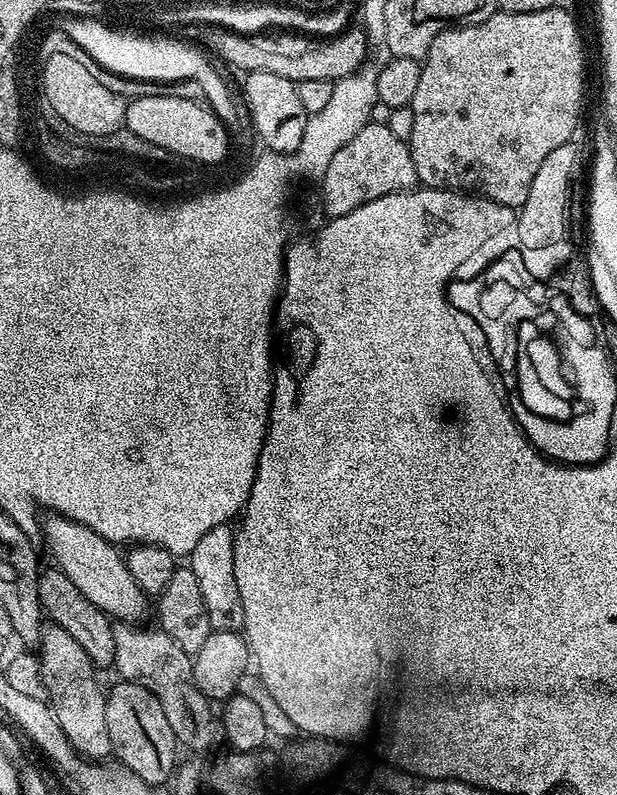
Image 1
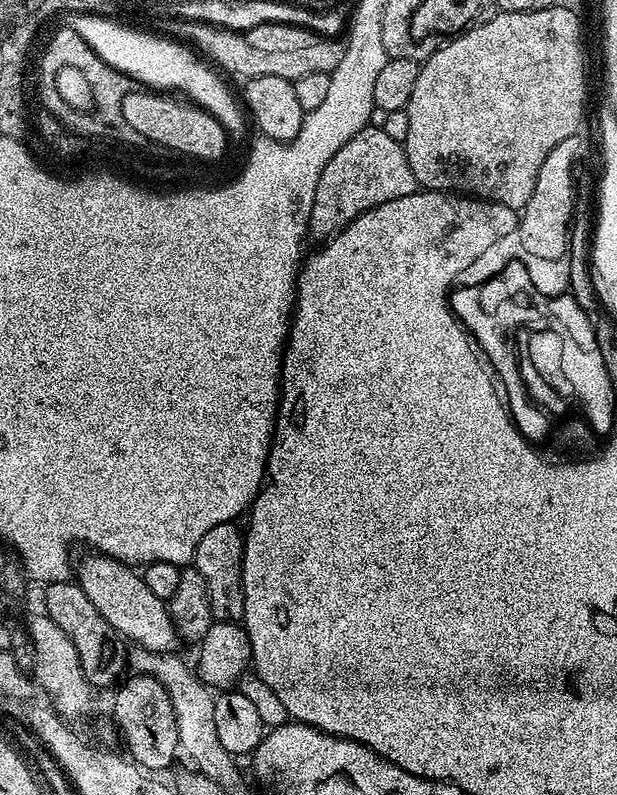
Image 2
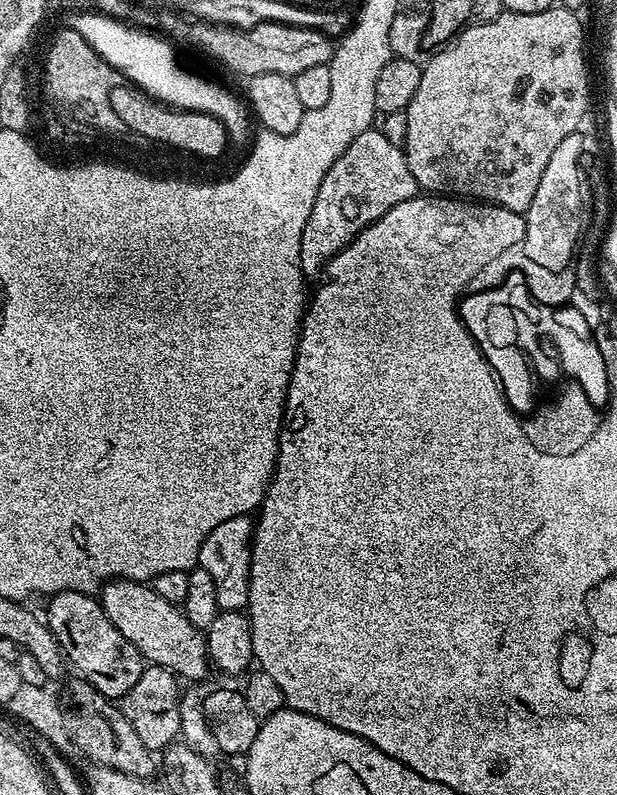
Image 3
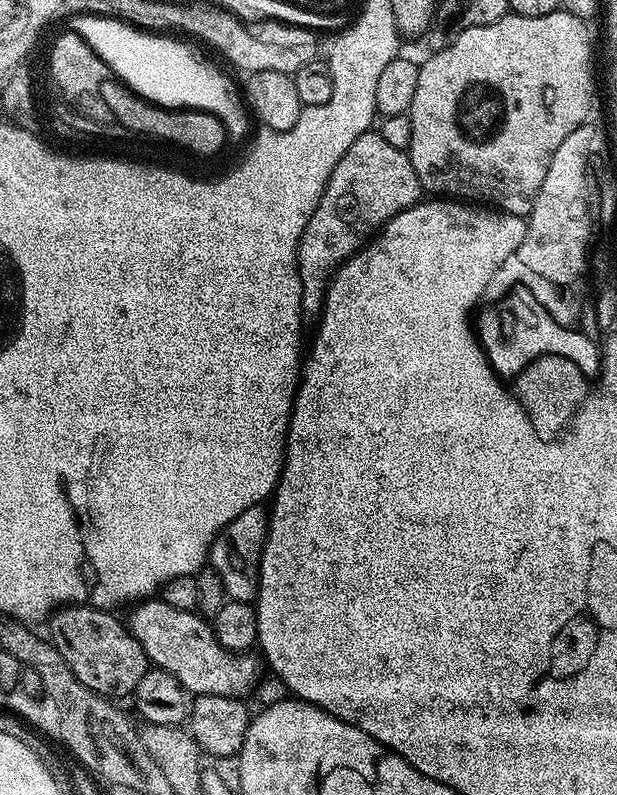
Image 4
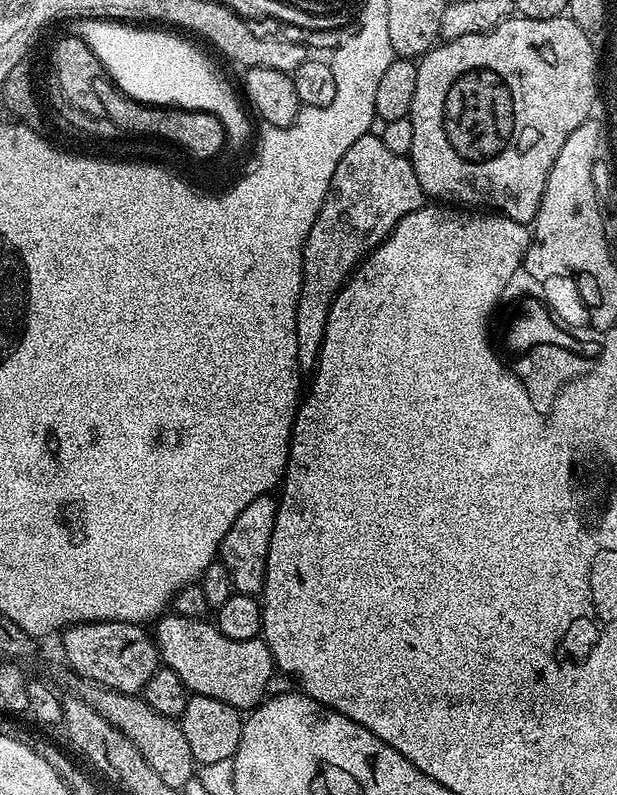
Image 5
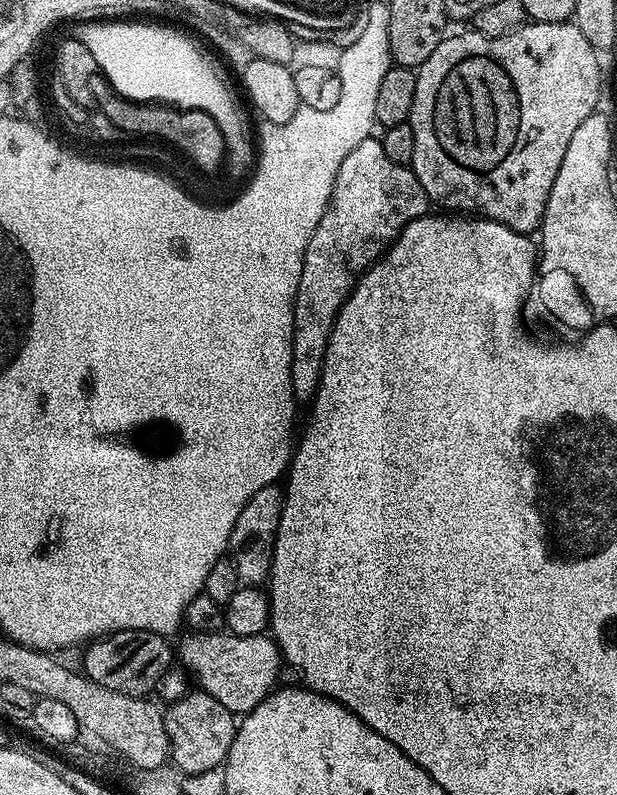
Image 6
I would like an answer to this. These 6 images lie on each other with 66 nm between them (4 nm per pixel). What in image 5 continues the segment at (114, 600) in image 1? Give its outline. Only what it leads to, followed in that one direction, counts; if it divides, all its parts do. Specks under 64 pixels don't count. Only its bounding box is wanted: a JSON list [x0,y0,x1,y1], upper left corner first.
[154,614,274,710]

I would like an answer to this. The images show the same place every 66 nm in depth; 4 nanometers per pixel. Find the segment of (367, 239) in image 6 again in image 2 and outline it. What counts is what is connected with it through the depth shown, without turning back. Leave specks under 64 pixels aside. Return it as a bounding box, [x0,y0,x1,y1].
[308,126,417,242]

